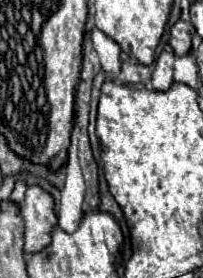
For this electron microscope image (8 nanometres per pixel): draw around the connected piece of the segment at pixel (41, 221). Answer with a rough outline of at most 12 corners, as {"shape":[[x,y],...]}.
{"shape":[[27,187],[21,211],[25,253],[49,243],[57,225],[53,197]]}

